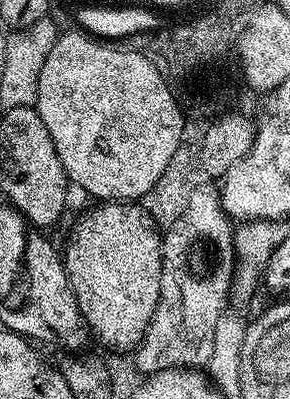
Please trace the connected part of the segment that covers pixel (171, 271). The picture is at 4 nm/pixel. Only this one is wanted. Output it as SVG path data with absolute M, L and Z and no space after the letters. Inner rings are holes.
M211 192L195 193L186 216L179 217L171 229L165 230L160 279L162 297L152 315L152 323L148 323L142 344L133 354L142 375L165 369L202 367L212 355L212 331L216 331L216 319L227 312L230 282L234 279L234 230L231 218L226 213L219 213L218 201ZM197 241L214 245L214 266L207 277L190 270L190 252Z

